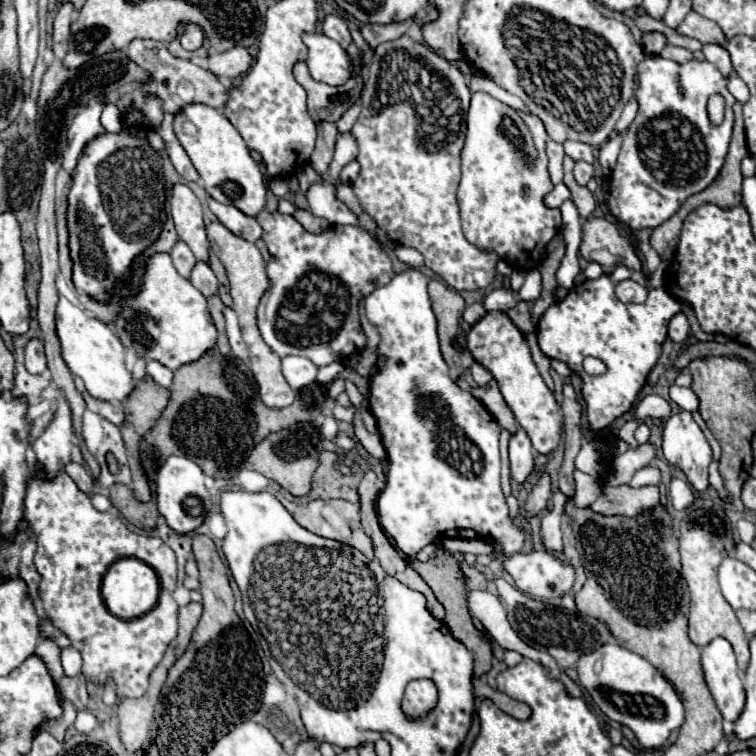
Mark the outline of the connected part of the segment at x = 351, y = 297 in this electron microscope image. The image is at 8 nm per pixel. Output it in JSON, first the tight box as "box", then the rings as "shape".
{"box":[258,211,394,365],"shape":[[[262,211],[258,217],[264,229],[262,239],[270,251],[268,277],[270,289],[264,293],[258,307],[258,327],[272,351],[280,357],[302,355],[314,365],[330,365],[342,357],[348,357],[366,347],[366,335],[358,319],[358,301],[370,294],[376,287],[388,284],[394,271],[390,257],[384,253],[380,243],[360,227],[352,225],[332,225],[322,233],[308,233],[292,215]]]}

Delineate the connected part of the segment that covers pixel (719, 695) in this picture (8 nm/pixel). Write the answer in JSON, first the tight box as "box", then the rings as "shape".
{"box":[702,637,744,723],"shape":[[[718,637],[702,649],[702,669],[722,717],[734,723],[744,709],[744,687],[732,645]]]}

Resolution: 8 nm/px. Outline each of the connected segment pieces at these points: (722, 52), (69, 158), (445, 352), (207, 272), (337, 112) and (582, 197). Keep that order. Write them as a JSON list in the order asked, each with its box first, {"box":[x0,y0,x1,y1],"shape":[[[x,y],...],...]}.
[{"box":[702,45,732,77],"shape":[[[704,45],[702,51],[704,51],[706,61],[714,63],[714,65],[724,73],[724,77],[728,77],[728,75],[732,73],[730,55],[728,55],[728,51],[726,51],[724,47],[720,47],[720,45]]]},{"box":[62,103,104,173],"shape":[[[90,103],[88,107],[84,107],[72,121],[70,129],[68,129],[68,145],[64,149],[64,161],[62,167],[72,173],[76,167],[76,161],[84,149],[84,145],[88,141],[92,141],[92,137],[98,137],[100,133],[104,133],[104,127],[100,125],[100,113],[104,109],[104,103]]]},{"box":[428,279,474,381],"shape":[[[432,279],[428,283],[428,295],[438,321],[440,351],[446,365],[450,367],[450,377],[456,381],[460,373],[474,363],[474,357],[466,347],[466,335],[470,331],[470,325],[462,319],[466,303],[458,291],[448,289],[438,279]]]},{"box":[190,261,218,297],"shape":[[[202,261],[196,263],[192,277],[190,277],[190,283],[194,287],[198,287],[204,297],[212,297],[212,295],[218,293],[218,279],[212,273],[212,269],[208,267],[208,263],[202,263]]]},{"box":[294,57,362,121],"shape":[[[360,57],[354,59],[352,77],[340,87],[330,87],[314,81],[304,61],[298,61],[294,65],[294,79],[308,93],[308,111],[312,113],[314,121],[338,121],[342,117],[342,113],[360,97],[362,79],[358,73],[360,73]]]},{"box":[564,155,596,217],"shape":[[[566,155],[564,157],[564,185],[570,189],[570,199],[576,205],[580,217],[590,217],[594,207],[596,207],[594,197],[592,197],[592,193],[586,187],[576,185],[576,181],[572,177],[572,169],[574,169],[574,161]]]}]

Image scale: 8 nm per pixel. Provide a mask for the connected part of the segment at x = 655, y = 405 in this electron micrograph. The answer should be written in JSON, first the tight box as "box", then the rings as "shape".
{"box":[636,393,670,419],"shape":[[[654,393],[646,395],[646,397],[640,401],[640,405],[636,407],[636,417],[638,417],[638,419],[648,419],[648,417],[658,417],[658,419],[662,419],[662,417],[668,417],[668,415],[670,415],[670,405],[668,405],[668,401],[664,401],[662,397],[658,397],[658,395],[654,395]]]}

